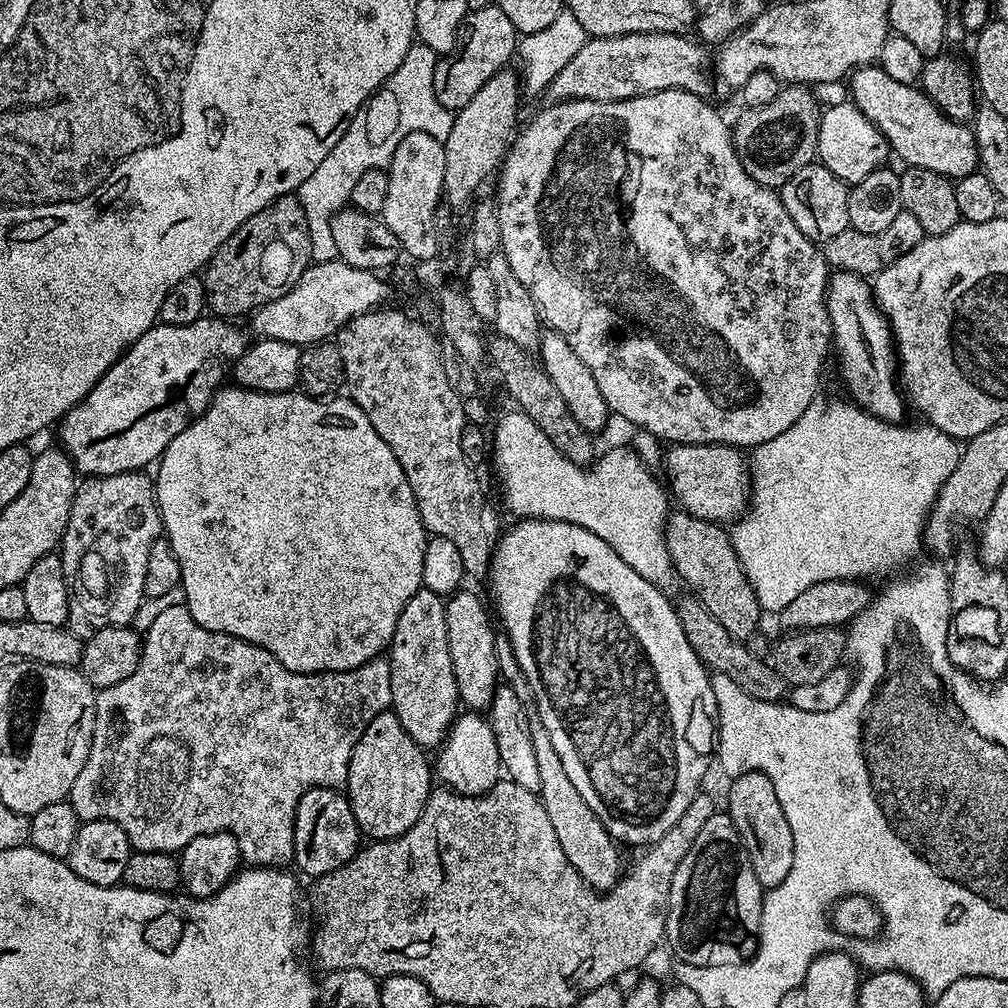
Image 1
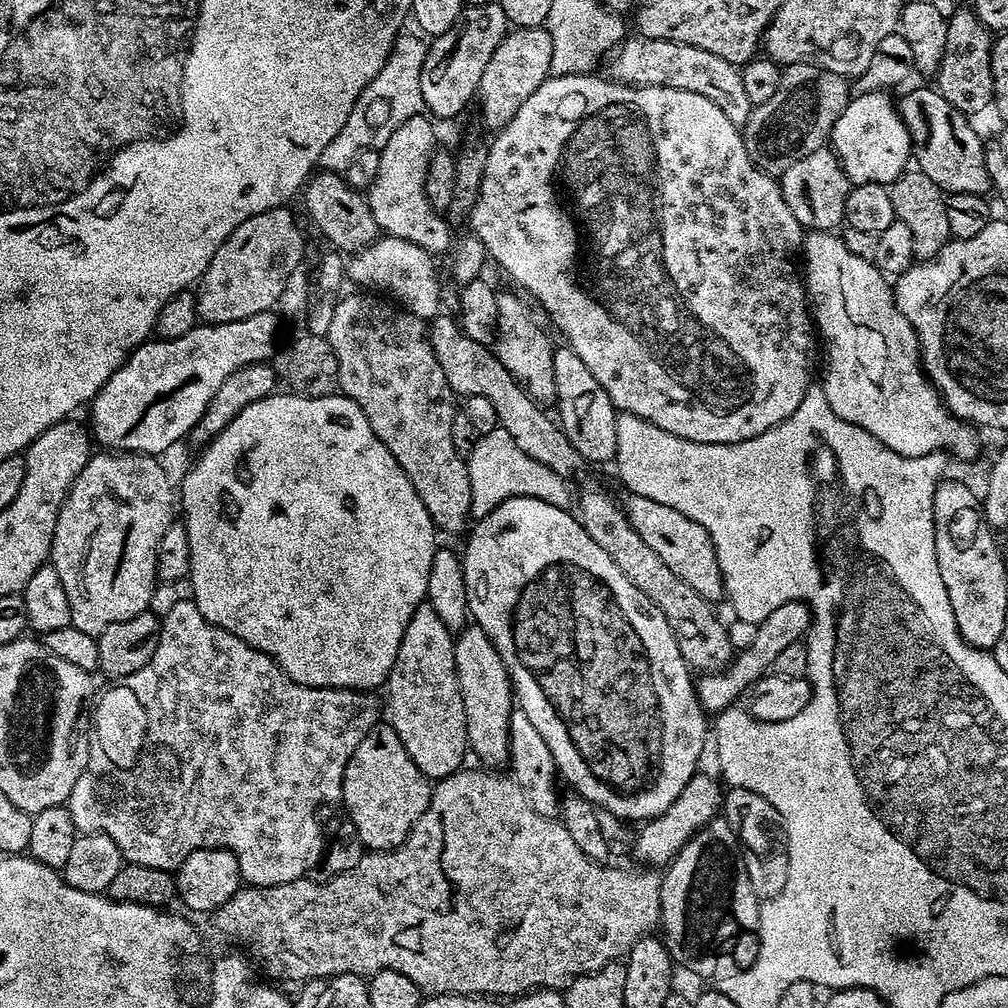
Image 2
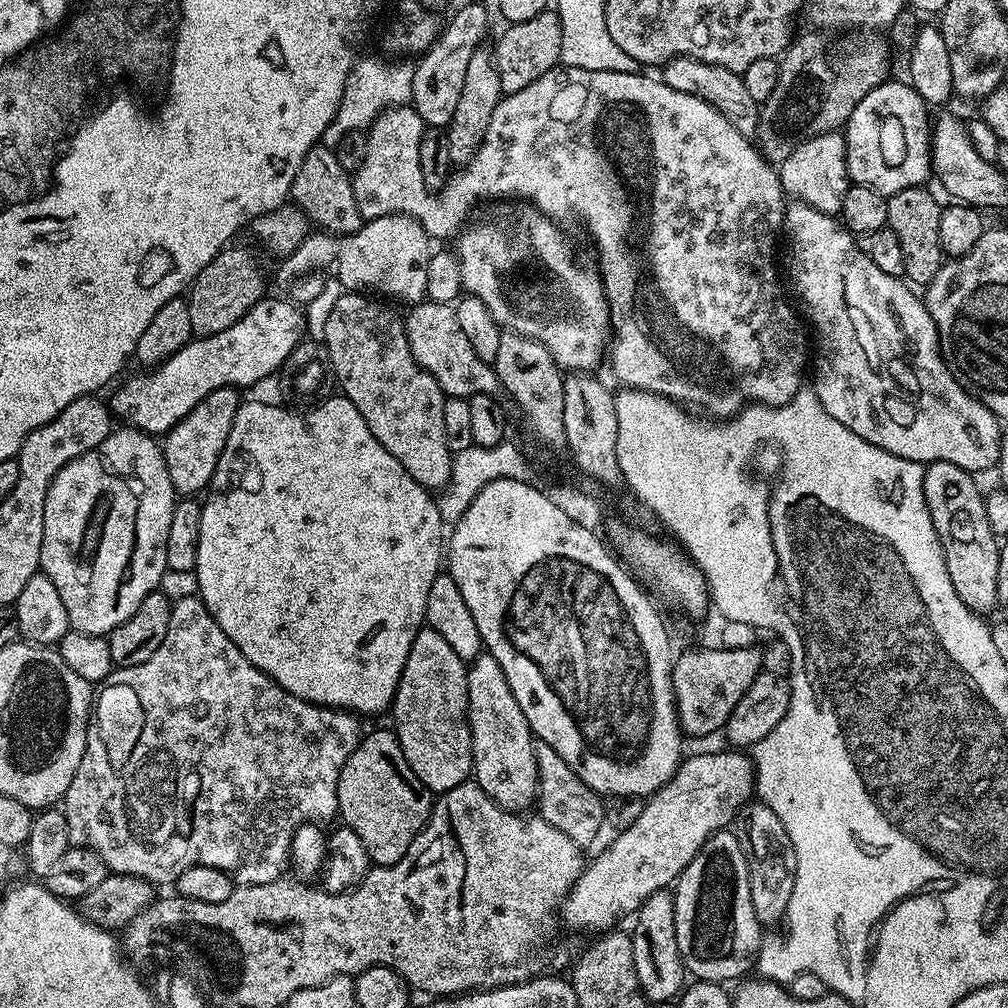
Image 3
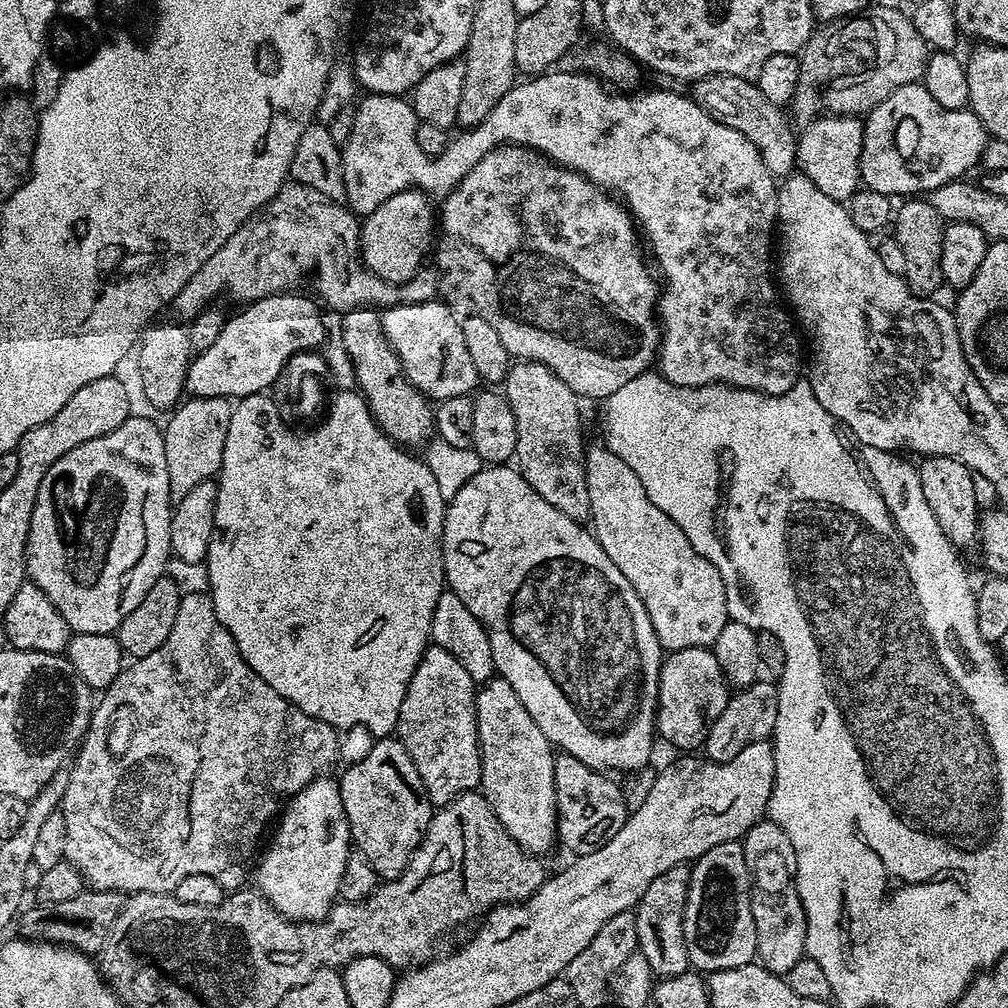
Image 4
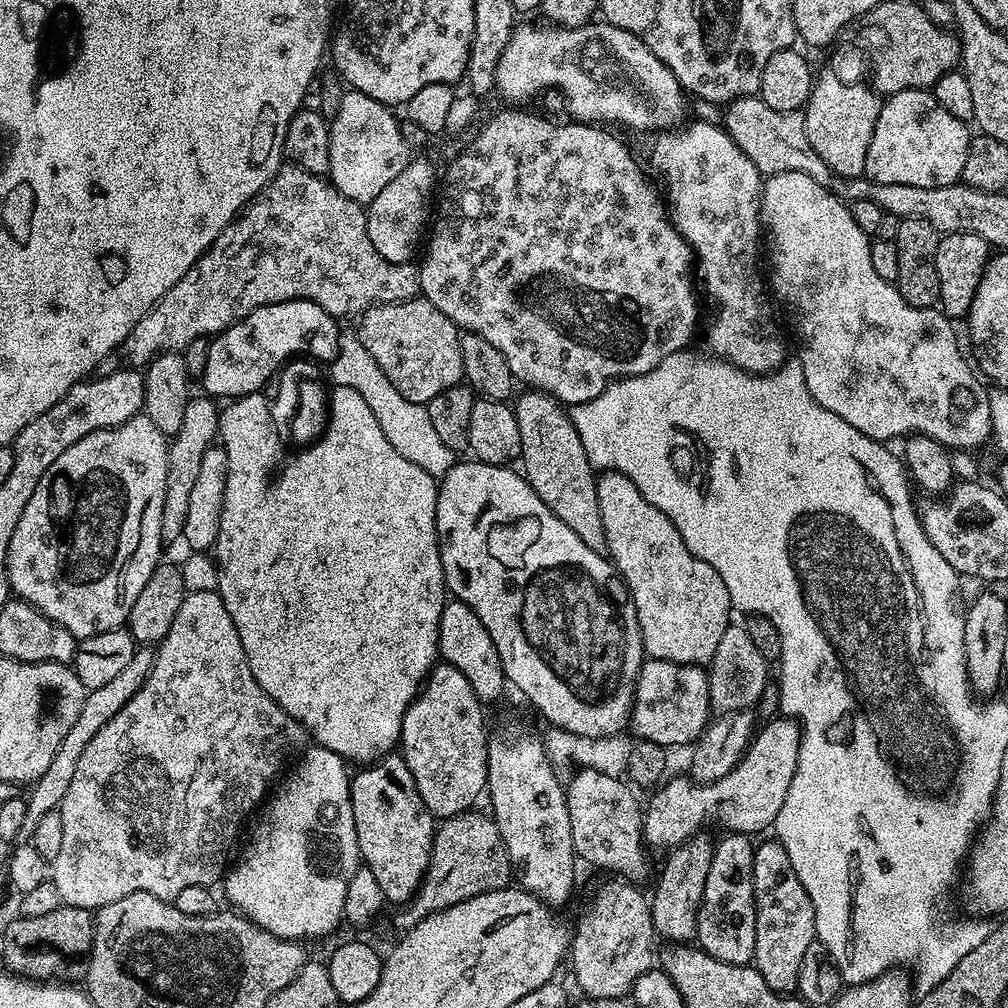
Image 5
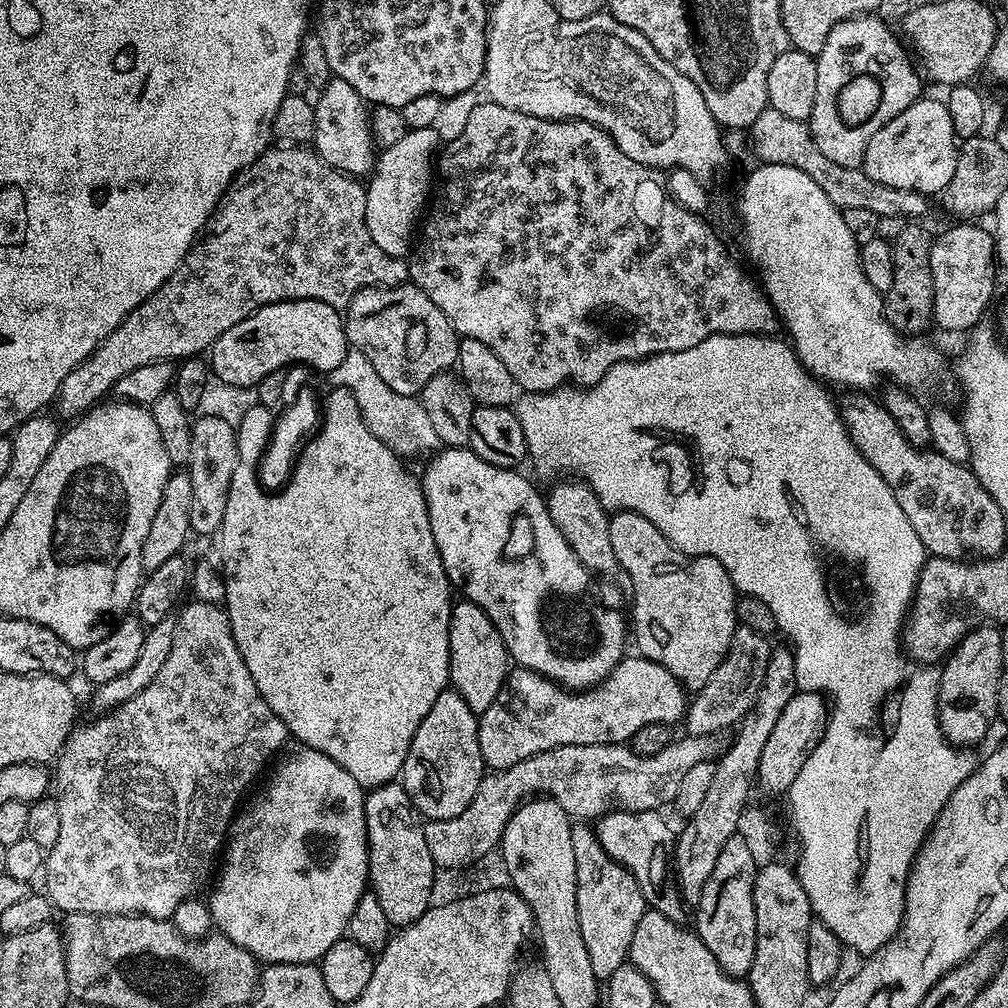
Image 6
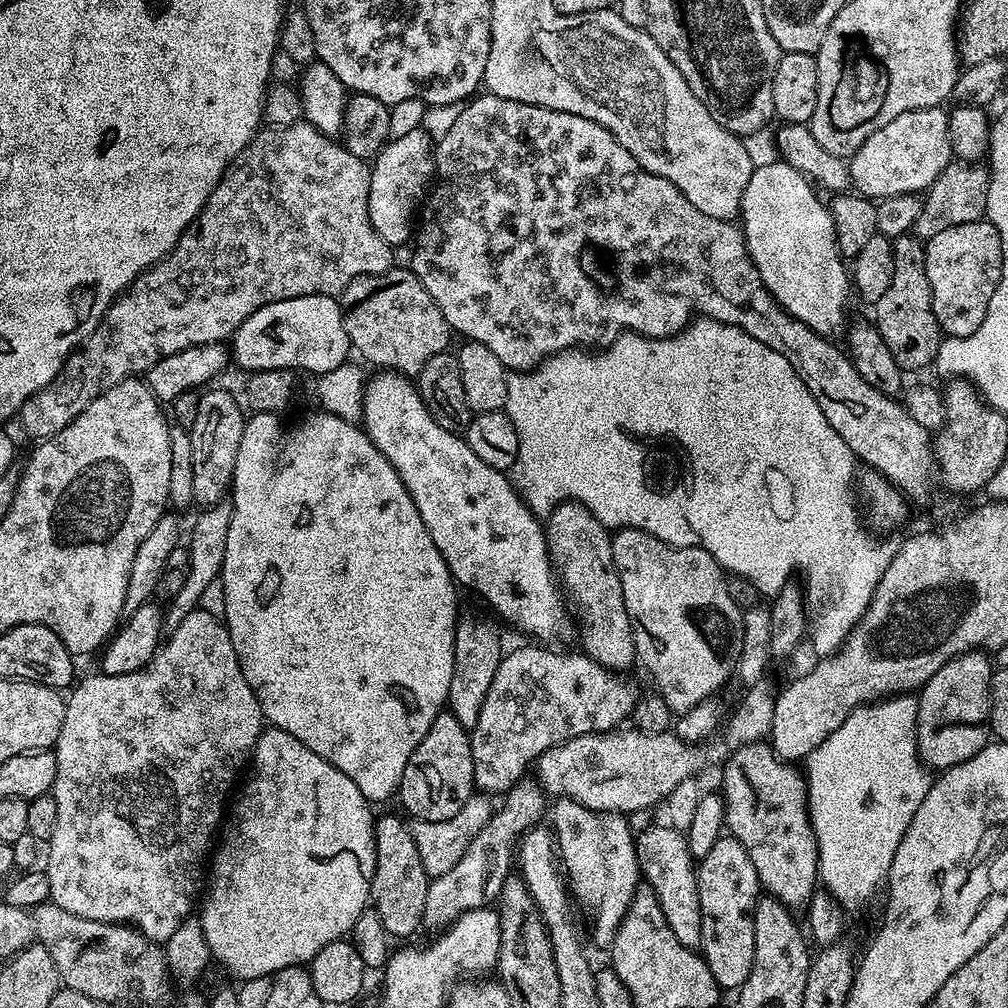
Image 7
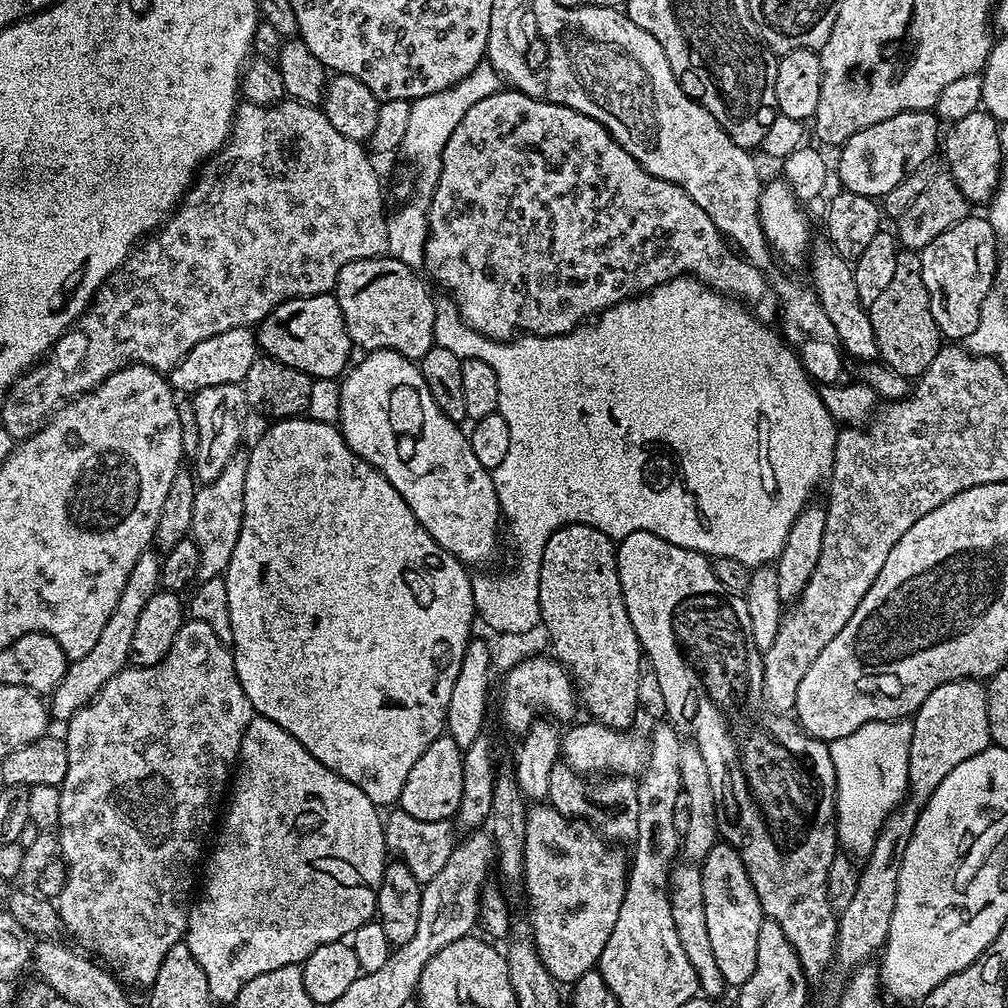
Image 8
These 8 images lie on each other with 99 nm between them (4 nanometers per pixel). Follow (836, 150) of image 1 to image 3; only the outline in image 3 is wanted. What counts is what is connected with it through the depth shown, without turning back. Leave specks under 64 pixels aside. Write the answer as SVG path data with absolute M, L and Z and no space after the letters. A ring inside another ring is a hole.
M903 79L881 82L850 114L843 135L848 146L848 179L852 184L870 186L884 196L898 190L927 185L932 171L932 124L929 105Z

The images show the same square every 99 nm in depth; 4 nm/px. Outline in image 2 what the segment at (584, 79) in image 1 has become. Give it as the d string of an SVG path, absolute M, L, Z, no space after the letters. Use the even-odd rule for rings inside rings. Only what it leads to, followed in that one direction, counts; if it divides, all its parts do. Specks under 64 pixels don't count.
M643 38L625 39L607 61L607 75L621 84L637 84L642 86L666 86L678 90L690 90L694 94L702 94L702 98L710 98L737 126L743 126L750 118L753 105L746 98L746 90L742 86L742 74L735 64L726 62L726 58L718 58L718 54L710 54L710 50L698 50L698 46L686 46L682 42L669 40L646 40Z

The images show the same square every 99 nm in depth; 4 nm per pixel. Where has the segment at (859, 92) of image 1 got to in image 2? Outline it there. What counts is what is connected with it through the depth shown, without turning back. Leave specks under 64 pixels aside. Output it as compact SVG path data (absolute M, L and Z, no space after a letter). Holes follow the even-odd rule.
M935 87L912 88L898 100L900 116L912 139L914 164L926 174L945 194L978 194L984 196L990 188L986 162L984 161L985 141L980 140L969 117L957 112Z

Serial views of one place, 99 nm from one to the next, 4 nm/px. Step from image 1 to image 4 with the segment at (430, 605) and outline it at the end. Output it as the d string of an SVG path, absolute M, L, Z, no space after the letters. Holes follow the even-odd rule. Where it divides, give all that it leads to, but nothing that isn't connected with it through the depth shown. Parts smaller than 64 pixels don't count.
M435 646L424 649L422 658L414 670L414 678L410 678L410 686L406 686L406 698L402 698L402 706L398 710L398 722L395 735L406 746L414 766L418 766L418 774L422 778L422 786L426 786L426 794L433 806L443 806L455 800L463 792L471 792L480 783L482 762L480 761L480 739L476 729L476 694L478 686L466 671L450 654L450 650L442 650Z

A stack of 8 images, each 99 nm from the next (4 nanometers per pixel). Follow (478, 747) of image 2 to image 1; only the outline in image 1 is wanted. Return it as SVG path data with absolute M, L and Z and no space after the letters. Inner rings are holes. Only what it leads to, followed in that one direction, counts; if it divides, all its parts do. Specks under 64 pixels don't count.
M461 590L447 597L444 605L446 638L450 638L450 662L454 662L454 682L458 686L460 704L468 710L486 710L490 707L500 676L500 660L494 650L498 632L489 605L485 601L484 604L474 593Z

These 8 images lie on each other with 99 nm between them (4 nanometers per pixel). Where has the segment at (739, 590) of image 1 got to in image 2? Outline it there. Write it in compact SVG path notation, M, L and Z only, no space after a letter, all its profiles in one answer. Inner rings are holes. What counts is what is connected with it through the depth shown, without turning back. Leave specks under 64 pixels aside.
M625 491L622 499L622 511L628 517L630 526L638 530L638 535L642 537L642 542L686 582L702 598L709 602L723 601L726 593L724 590L724 579L722 570L718 566L718 554L710 534L694 518L686 518L686 514L681 514L679 510L674 510L674 506L662 506L662 502L654 502L654 498L646 498L638 492Z

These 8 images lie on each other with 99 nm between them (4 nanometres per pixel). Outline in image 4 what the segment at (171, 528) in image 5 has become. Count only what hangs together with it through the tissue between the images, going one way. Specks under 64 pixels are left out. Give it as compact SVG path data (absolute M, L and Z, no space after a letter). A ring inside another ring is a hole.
M192 396L169 415L173 416L169 418L168 425L163 425L162 431L166 446L166 471L170 473L170 498L174 502L186 498L194 486L213 479L219 473L233 407L233 401L227 396Z

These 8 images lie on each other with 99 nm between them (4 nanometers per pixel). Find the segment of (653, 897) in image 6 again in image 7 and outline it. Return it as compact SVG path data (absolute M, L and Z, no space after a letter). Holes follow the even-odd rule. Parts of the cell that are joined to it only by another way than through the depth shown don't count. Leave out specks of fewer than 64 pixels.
M663 827L648 828L641 836L639 833L635 837L636 857L647 887L654 890L658 906L662 906L662 914L666 914L666 922L670 922L670 930L674 930L682 946L696 950L702 942L702 906L698 900L697 865L690 854L687 835L674 827Z

